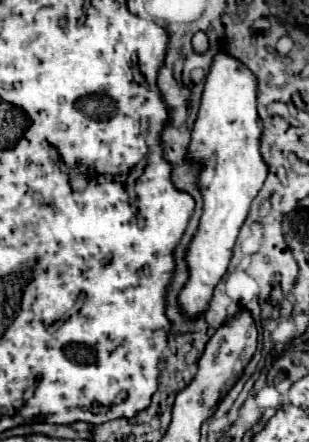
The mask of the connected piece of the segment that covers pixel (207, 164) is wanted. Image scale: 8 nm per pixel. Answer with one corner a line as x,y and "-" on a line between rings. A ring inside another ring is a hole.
222,45
206,77
200,113
194,123
188,149
192,159
204,161
200,175
204,213
186,255
190,265
190,279
178,297
182,311
190,317
196,317
206,309
214,287
226,273
238,231
248,217
252,199
258,195
268,175
268,163
260,153
260,141
262,123
258,117
256,75
238,59
234,59

